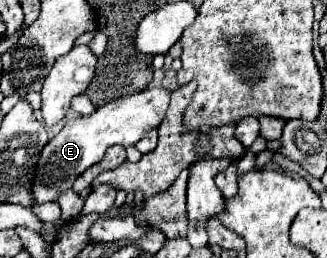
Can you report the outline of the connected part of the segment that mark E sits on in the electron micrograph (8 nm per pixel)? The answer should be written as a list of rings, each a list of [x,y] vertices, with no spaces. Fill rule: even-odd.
[[[163,87],[143,89],[139,93],[121,97],[99,107],[95,113],[87,117],[77,117],[65,123],[65,127],[43,147],[33,179],[33,203],[41,205],[47,201],[55,201],[63,191],[73,187],[73,181],[91,165],[103,159],[105,151],[111,145],[135,145],[149,129],[157,129],[165,117],[169,107],[169,91]]]

